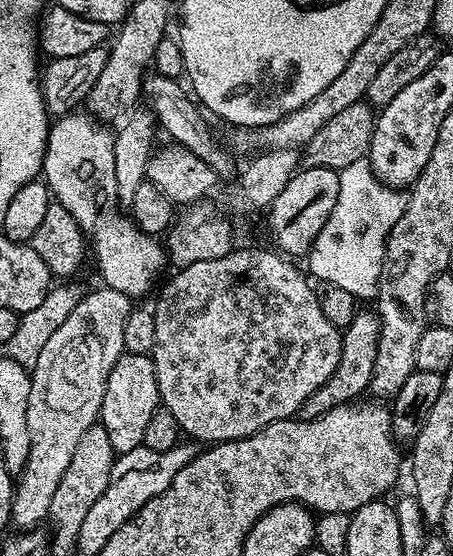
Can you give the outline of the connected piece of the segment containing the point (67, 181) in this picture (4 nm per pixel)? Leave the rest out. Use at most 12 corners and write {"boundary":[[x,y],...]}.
{"boundary":[[57,117],[43,177],[103,285],[139,300],[166,250],[120,214],[113,135]]}

